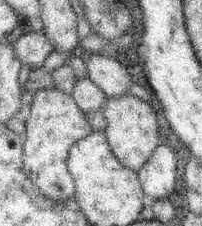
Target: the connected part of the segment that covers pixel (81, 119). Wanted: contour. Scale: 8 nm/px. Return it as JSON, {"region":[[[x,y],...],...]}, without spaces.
{"region":[[[56,88],[38,89],[33,95],[34,100],[27,114],[27,143],[26,166],[24,166],[31,176],[31,179],[39,186],[40,191],[45,196],[57,202],[66,203],[75,195],[75,180],[72,177],[70,169],[67,167],[67,160],[70,158],[72,145],[93,133],[90,121],[87,119],[87,113],[84,112],[75,103],[70,94],[60,91]]]}

